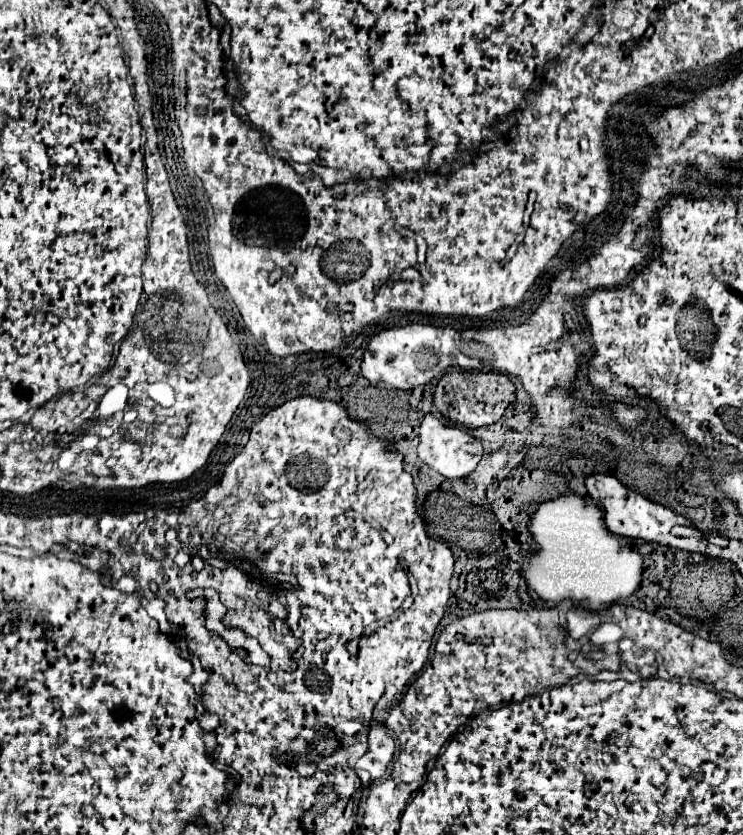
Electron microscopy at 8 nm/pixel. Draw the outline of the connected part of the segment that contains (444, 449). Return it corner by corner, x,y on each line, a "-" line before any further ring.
428,413
421,422
417,453
419,453
421,461
425,461
433,471
441,473
443,477
447,477
447,479
461,479
461,477
467,477
477,467
477,463
483,457
483,447
481,447
481,443
467,429
463,429
459,425
442,423
439,418

